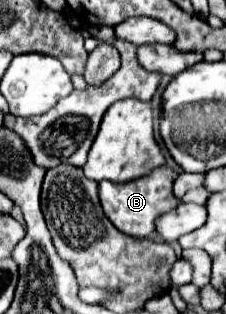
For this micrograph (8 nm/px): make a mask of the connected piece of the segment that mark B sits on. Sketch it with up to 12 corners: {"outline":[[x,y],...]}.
{"outline":[[155,168],[125,184],[99,182],[117,230],[149,238],[155,220],[179,204],[173,170]]}

